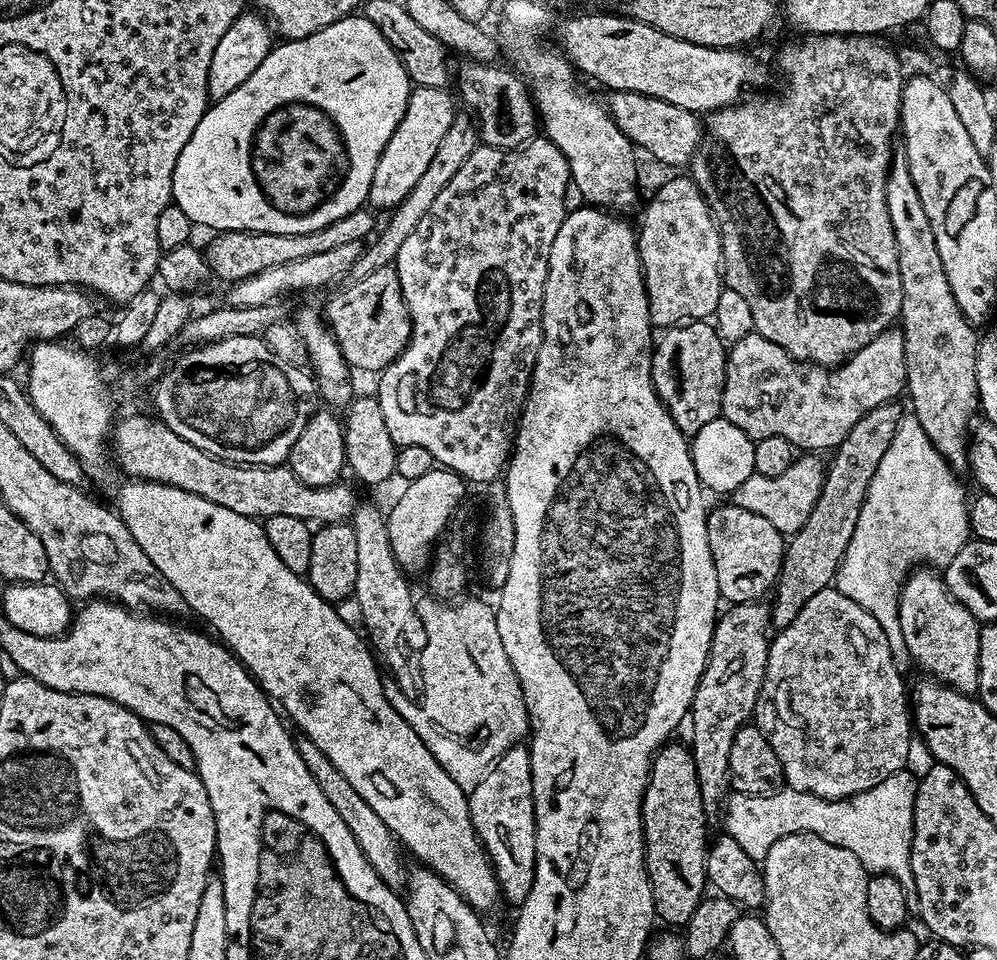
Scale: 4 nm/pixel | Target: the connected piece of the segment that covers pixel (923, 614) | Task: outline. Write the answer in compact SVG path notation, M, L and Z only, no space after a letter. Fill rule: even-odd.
M921 566L909 575L900 589L898 618L902 622L902 638L906 638L909 657L920 668L925 668L927 675L941 684L969 694L978 689L978 646L980 645L981 621L977 620L966 606L962 606L950 593L943 579L933 569Z

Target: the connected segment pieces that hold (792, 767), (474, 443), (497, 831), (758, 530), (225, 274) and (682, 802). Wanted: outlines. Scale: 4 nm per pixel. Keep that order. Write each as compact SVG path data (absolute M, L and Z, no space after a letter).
M834 586L824 588L790 626L781 629L768 645L768 665L756 700L754 723L774 746L782 762L784 784L823 800L846 800L890 778L906 765L906 750L914 738L910 723L910 696L904 692L902 670L892 657L890 642L882 634L874 614L866 614L858 602L850 602Z
M533 138L518 148L492 148L489 144L481 143L462 162L458 174L450 178L446 186L442 186L442 194L434 198L428 213L422 217L422 222L414 226L414 231L402 242L394 261L398 274L400 293L408 307L412 336L402 354L390 366L386 366L379 373L380 385L374 389L376 401L382 406L382 418L386 418L386 430L390 430L390 438L400 448L406 446L423 446L430 450L433 461L437 465L448 468L452 472L463 476L465 481L476 484L488 484L496 475L505 471L510 459L510 449L514 444L514 429L518 424L518 417L528 398L528 386L532 382L532 367L536 364L536 355L544 337L542 317L544 314L544 291L548 277L548 263L550 250L554 246L554 238L558 238L558 230L562 226L564 217L564 199L566 186L570 183L568 163L558 150L554 142L546 138Z
M517 746L506 750L475 790L467 793L467 798L472 825L496 871L501 897L509 900L512 906L519 906L526 894L530 894L530 886L534 886L536 877L536 815L528 748Z
M725 502L721 508L708 512L708 541L710 554L714 558L714 570L718 574L718 590L729 605L750 604L773 591L784 561L786 536L774 530L766 518Z
M367 207L354 210L354 214L346 214L346 218L338 218L330 226L322 226L322 230L314 230L310 234L266 234L265 232L221 232L213 235L208 248L203 249L204 261L208 263L208 271L213 277L225 280L231 286L251 275L261 274L274 266L295 262L300 258L313 257L314 254L325 253L346 242L362 239L367 241L377 231L375 211Z
M665 743L652 757L640 817L644 823L644 865L648 868L656 915L668 924L687 925L706 896L704 863L710 843L710 820L704 814L694 758L684 744Z

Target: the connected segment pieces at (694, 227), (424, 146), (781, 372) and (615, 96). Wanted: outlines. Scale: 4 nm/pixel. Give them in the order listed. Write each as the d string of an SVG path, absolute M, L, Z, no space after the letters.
M676 174L653 194L638 223L636 245L644 271L650 318L657 329L712 317L722 287L720 227L691 175Z
M413 87L402 114L402 122L398 122L394 134L390 134L390 142L386 142L378 158L378 166L374 166L374 178L370 178L367 203L373 209L391 210L398 207L414 190L418 178L426 174L430 158L434 158L442 138L446 138L446 130L450 130L458 111L457 105L452 105L450 93L451 91L442 88Z
M899 327L887 328L874 342L835 368L796 360L782 346L752 332L742 342L731 345L727 360L727 378L724 380L721 415L751 437L753 441L768 437L786 438L800 450L826 452L834 450L870 410L895 401L907 387L908 366L905 362L904 334Z
M613 92L607 97L606 107L612 121L626 134L637 149L652 152L656 160L664 164L673 164L676 170L691 165L692 157L700 149L702 139L702 120L690 110L682 110L682 106L674 106L670 102L662 102L662 98L650 98L637 92Z

